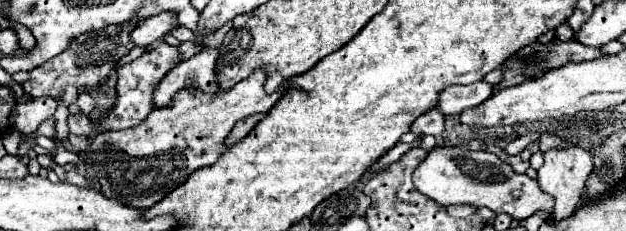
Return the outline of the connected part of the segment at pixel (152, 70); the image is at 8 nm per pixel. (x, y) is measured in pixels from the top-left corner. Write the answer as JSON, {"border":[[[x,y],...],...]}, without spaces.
{"border":[[[163,43],[161,47],[153,49],[151,53],[143,53],[139,59],[123,65],[117,69],[117,85],[115,85],[115,105],[109,109],[109,113],[105,113],[101,119],[93,119],[89,115],[85,115],[83,111],[79,111],[77,115],[69,115],[67,125],[69,131],[73,135],[93,135],[93,129],[103,129],[103,131],[117,131],[117,129],[129,129],[139,125],[153,109],[153,91],[157,87],[157,83],[161,83],[161,79],[179,63],[183,61],[183,55],[179,53],[179,47],[171,47],[167,43]]]}

